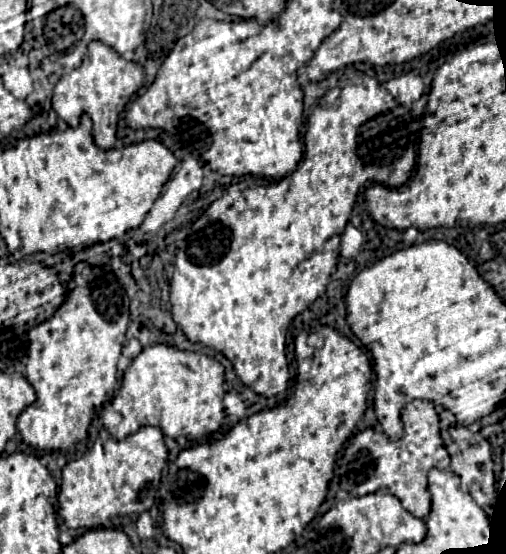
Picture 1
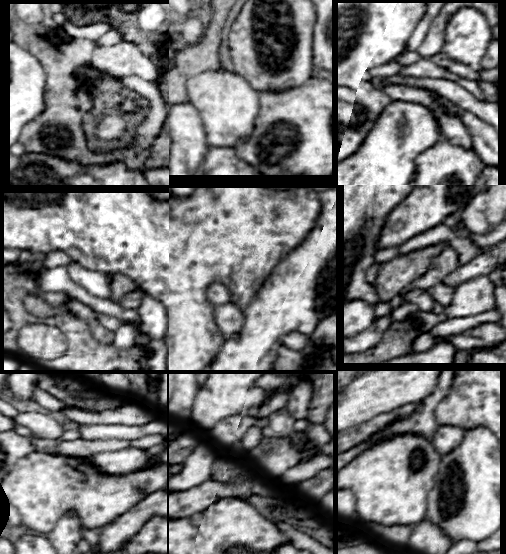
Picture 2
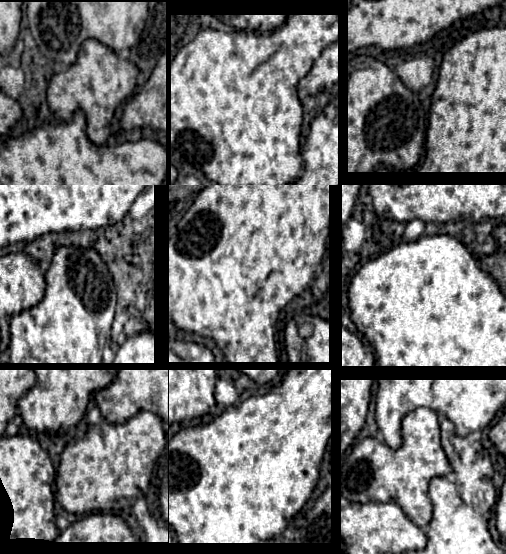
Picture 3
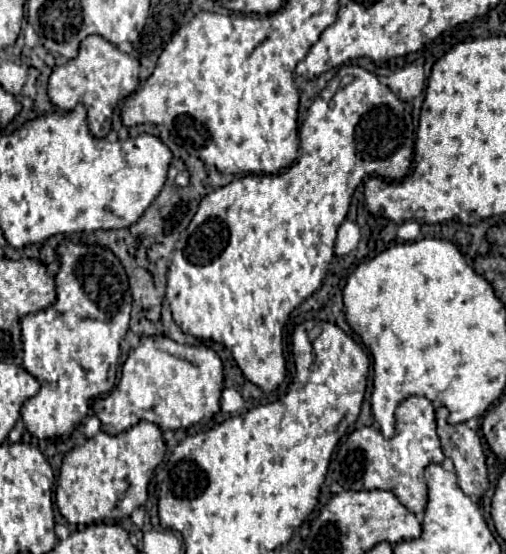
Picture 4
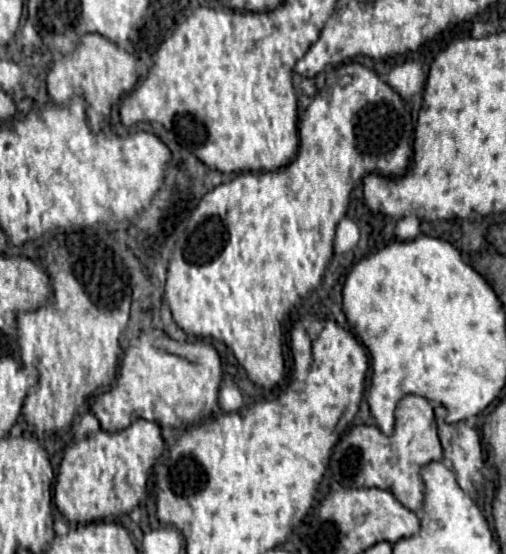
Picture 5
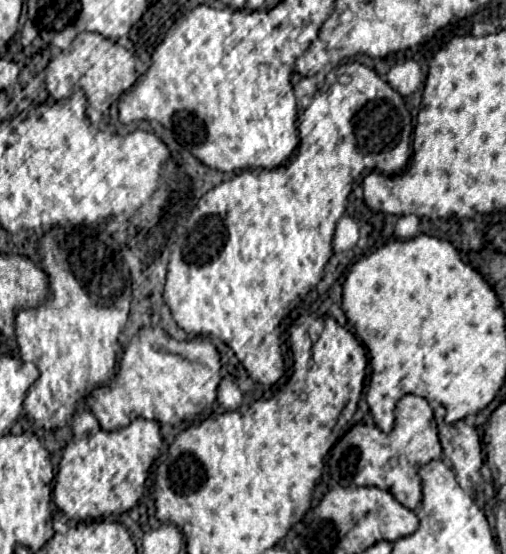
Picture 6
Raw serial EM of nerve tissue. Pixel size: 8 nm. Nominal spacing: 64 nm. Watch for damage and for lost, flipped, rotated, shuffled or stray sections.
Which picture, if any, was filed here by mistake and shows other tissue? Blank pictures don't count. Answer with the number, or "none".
2

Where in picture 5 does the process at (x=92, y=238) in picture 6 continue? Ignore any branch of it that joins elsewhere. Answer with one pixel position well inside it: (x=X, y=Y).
(x=73, y=339)

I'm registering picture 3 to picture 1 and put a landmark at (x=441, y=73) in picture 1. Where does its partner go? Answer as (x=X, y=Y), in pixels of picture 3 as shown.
(x=451, y=60)

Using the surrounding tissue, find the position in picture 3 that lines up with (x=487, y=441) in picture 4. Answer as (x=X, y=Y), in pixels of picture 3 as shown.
(x=490, y=451)

